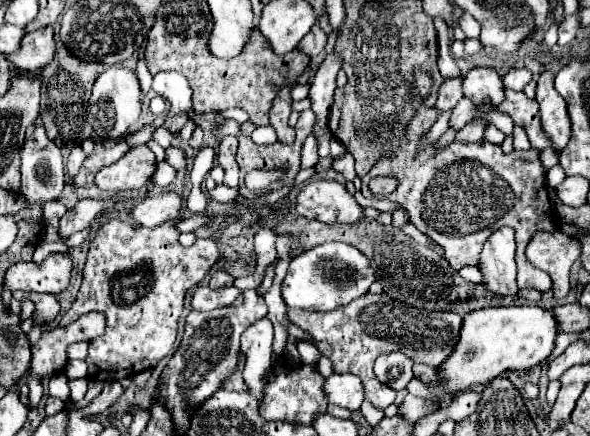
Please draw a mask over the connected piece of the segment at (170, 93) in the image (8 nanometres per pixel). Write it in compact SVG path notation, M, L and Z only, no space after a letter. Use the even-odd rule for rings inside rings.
M160 71L152 79L152 91L170 103L170 113L184 113L190 111L192 105L192 89L176 71Z

